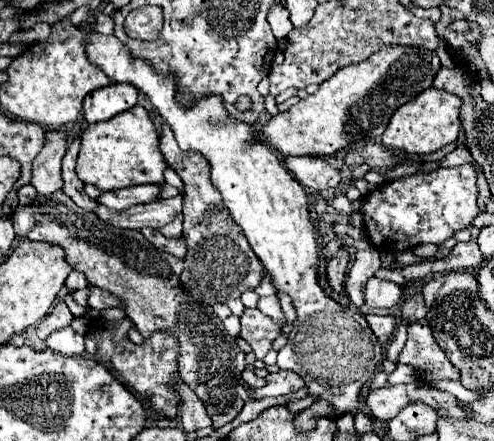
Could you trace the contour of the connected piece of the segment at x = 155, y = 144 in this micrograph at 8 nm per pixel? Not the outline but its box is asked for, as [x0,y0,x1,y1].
[77,106,167,190]

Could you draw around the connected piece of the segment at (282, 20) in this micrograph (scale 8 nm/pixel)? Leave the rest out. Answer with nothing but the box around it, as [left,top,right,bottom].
[267,4,293,40]

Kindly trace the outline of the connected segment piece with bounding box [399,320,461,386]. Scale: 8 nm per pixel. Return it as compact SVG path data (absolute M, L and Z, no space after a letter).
M425 320L415 322L415 324L409 324L407 332L409 332L409 338L407 338L405 348L399 354L399 362L401 364L407 364L407 366L413 366L415 372L423 372L423 378L421 378L423 384L429 382L433 386L433 384L437 384L441 380L459 380L461 378L459 370L449 362L449 358L445 356L445 352L435 344L435 338L431 334L431 328L429 328L429 324Z

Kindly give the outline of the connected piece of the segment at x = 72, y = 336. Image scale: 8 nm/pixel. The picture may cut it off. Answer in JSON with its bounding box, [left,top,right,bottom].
[47,328,85,356]

